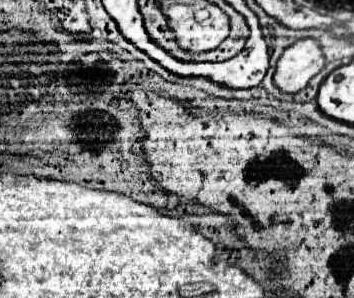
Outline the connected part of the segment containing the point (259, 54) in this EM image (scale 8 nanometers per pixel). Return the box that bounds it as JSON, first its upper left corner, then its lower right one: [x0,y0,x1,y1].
[146,46,268,88]

